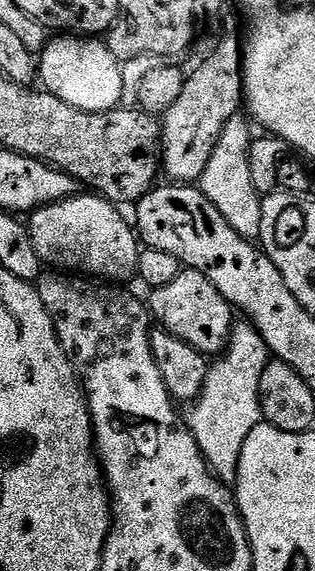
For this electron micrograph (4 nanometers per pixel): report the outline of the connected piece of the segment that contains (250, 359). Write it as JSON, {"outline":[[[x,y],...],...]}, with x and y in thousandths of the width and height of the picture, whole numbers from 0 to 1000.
{"outline":[[[790,564],[746,566],[730,583],[730,601],[663,639],[641,688],[613,702],[597,748],[616,772],[657,807],[670,827],[708,844],[730,844],[756,832],[762,795],[775,774],[813,744],[835,741],[819,678],[825,655],[863,629],[838,592]]]}

